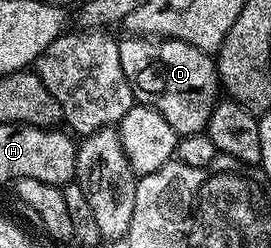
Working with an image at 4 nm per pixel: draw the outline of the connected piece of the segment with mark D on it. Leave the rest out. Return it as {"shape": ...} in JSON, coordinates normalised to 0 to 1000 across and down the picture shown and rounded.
{"shape":[[[469,145],[435,165],[443,206],[443,270],[458,270],[458,319],[472,319],[472,351],[487,351],[498,411],[517,423],[561,423],[672,552],[708,548],[756,524],[790,427],[812,403],[812,331],[804,266],[793,234],[756,198],[727,198],[675,165],[624,157],[542,157]]]}

